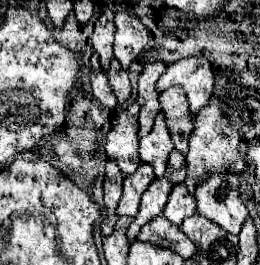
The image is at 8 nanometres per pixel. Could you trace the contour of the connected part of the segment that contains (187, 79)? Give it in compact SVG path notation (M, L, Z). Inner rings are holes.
M190 56L184 60L172 62L170 66L166 66L166 72L156 82L158 92L164 92L164 88L170 88L170 86L184 88L190 114L196 116L200 108L208 106L208 100L212 96L214 70L204 56Z

